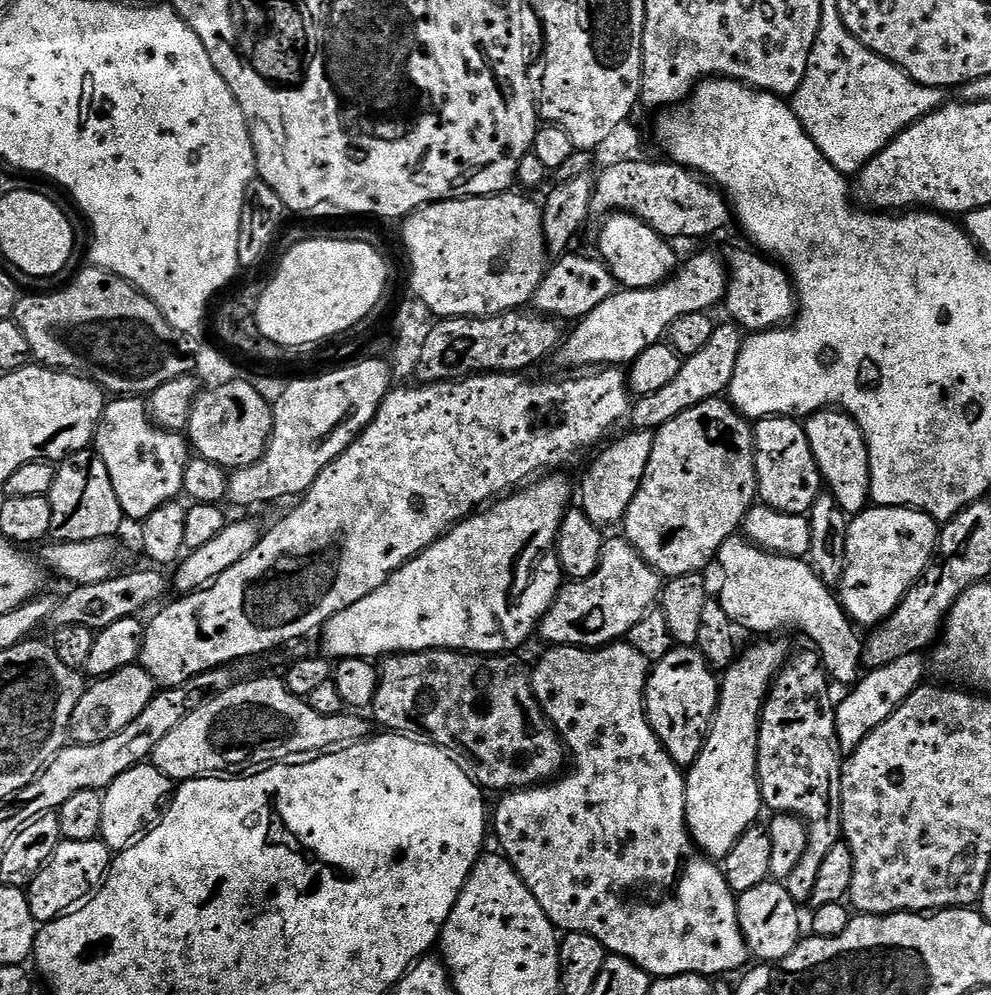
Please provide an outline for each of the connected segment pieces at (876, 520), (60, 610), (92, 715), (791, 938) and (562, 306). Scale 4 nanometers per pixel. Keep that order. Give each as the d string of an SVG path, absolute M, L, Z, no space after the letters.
M869 506L863 512L855 513L849 519L846 534L846 570L838 586L840 605L848 614L848 619L857 626L881 624L899 606L902 598L913 584L923 577L932 562L938 543L938 524L919 508L881 508Z
M147 566L141 572L121 574L110 578L106 582L97 584L82 584L71 589L65 600L61 599L56 605L51 618L53 625L65 628L66 626L86 626L93 630L99 630L110 626L113 622L122 622L122 618L131 616L139 617L143 608L148 608L152 604L152 599L163 590L169 587L170 580L163 576L163 571L155 567Z
M139 666L123 668L109 676L93 679L85 687L82 698L78 698L78 706L74 706L71 739L78 744L97 744L106 742L106 738L114 738L118 730L126 730L126 726L130 726L130 722L146 710L157 691L156 681L150 678L145 668Z
M765 882L739 893L736 913L749 953L760 962L785 960L802 939L799 911L796 900L790 898L787 887L780 882Z
M565 254L555 261L556 264L545 271L542 282L534 297L535 311L545 316L559 318L561 321L575 322L590 314L594 306L602 306L618 290L616 279L604 261L592 256L572 256Z

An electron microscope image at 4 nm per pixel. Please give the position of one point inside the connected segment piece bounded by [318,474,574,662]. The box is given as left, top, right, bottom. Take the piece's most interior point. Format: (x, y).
(483, 587)

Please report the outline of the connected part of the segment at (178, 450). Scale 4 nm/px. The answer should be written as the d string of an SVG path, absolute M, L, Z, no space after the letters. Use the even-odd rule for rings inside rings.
M121 396L107 401L102 423L94 433L94 451L102 458L102 462L106 462L110 482L114 482L114 494L118 494L118 502L129 521L144 520L154 514L158 506L175 501L183 493L184 474L190 459L189 441L179 432L167 432L157 426L150 415L149 405L143 399Z

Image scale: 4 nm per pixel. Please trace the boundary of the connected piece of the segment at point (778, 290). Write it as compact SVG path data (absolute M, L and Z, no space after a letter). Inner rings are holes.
M736 248L726 256L726 267L730 275L722 308L728 311L727 319L739 324L745 333L767 332L770 328L789 323L795 317L798 311L796 285L792 283L787 268L775 259L765 258L759 251L748 248Z

